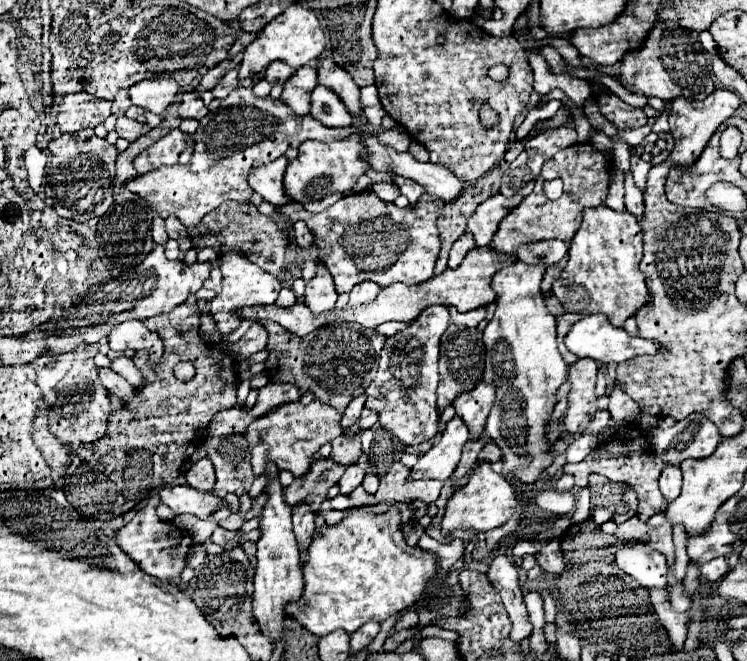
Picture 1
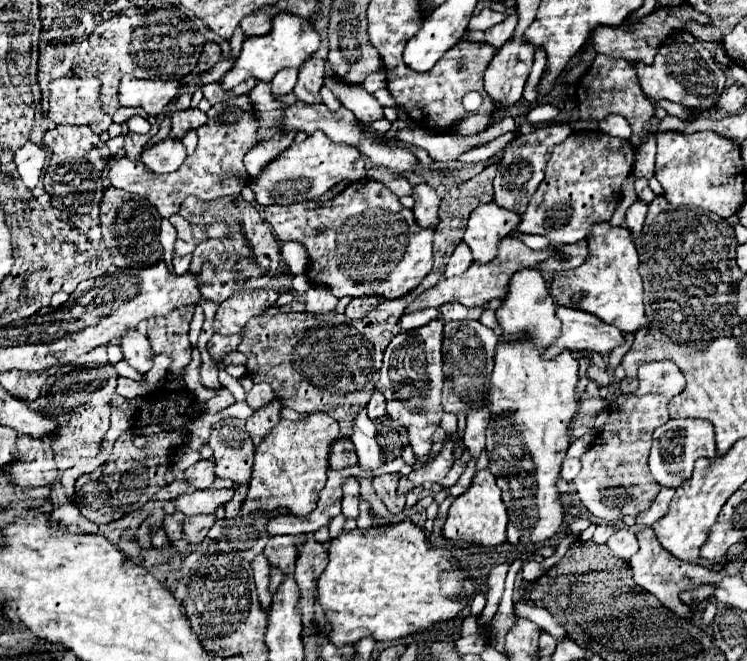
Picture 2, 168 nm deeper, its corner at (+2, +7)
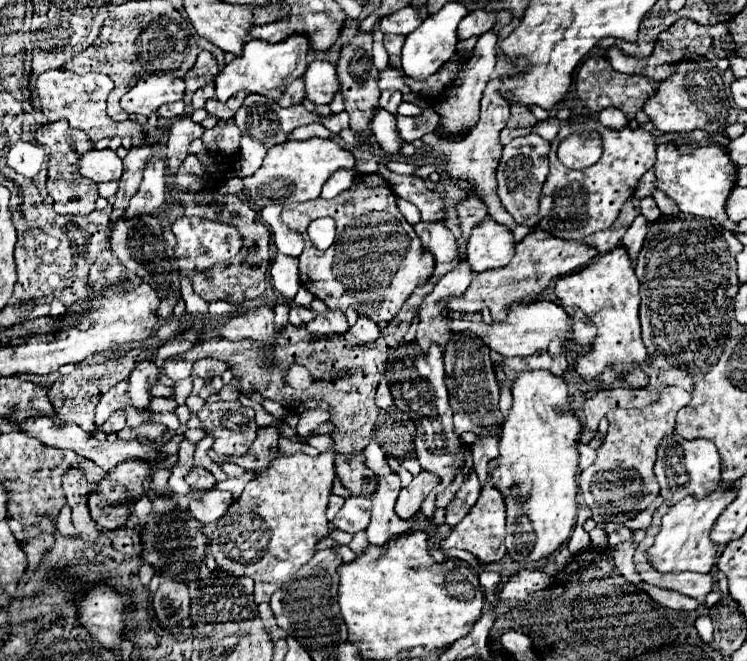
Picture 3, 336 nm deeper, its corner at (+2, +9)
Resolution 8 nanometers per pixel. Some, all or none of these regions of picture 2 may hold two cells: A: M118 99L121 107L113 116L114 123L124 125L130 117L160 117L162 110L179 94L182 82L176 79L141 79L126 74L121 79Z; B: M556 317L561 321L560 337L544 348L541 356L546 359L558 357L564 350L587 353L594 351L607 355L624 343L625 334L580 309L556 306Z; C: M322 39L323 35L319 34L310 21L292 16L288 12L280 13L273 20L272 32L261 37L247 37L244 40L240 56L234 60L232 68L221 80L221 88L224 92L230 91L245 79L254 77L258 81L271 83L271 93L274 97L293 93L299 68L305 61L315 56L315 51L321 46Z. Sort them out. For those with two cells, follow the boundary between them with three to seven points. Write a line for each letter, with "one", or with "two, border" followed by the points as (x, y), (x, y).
A: two, border (121, 106), (140, 107), (147, 116)
B: one
C: two, border (298, 70), (295, 67), (283, 68), (271, 79), (271, 82)

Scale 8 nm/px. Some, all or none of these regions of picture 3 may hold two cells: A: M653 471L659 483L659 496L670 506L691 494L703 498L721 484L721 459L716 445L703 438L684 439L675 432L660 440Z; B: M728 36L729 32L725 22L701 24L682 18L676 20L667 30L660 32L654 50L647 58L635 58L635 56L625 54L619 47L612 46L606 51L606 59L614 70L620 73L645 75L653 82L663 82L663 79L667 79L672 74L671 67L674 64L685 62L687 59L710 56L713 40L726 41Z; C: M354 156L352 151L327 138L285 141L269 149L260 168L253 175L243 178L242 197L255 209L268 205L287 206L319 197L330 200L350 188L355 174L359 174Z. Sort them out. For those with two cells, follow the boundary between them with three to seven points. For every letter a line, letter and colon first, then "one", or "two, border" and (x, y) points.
A: one
B: one
C: two, border (354, 174), (351, 170), (340, 168), (323, 184), (320, 191), (321, 196)

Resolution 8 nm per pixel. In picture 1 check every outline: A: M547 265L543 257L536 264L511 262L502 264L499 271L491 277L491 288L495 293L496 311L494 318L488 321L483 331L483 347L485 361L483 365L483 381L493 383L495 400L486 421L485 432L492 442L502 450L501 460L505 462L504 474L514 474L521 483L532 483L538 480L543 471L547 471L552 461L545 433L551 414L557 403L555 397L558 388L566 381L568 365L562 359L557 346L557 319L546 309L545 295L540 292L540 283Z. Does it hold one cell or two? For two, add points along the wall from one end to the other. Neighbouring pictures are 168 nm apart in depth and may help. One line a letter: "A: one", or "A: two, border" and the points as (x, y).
A: one

